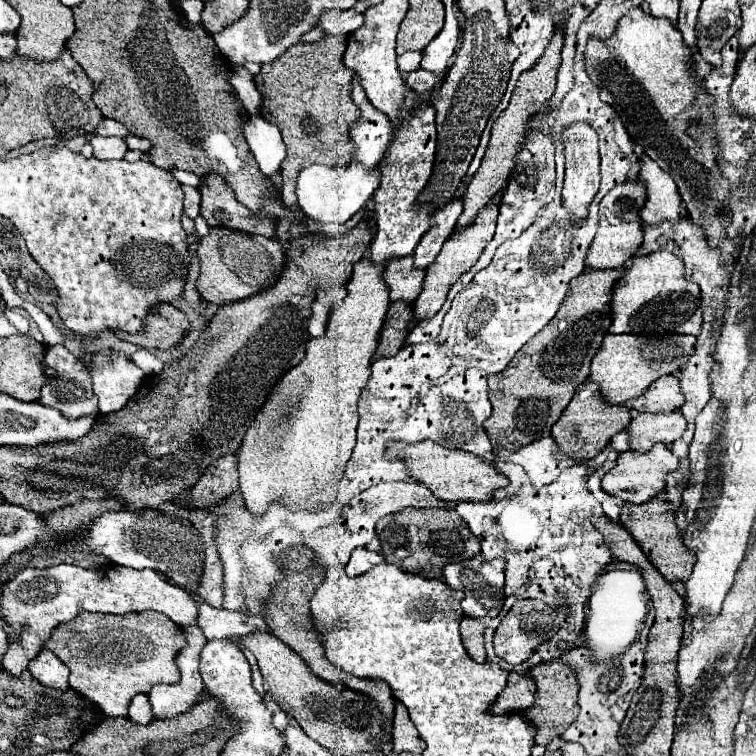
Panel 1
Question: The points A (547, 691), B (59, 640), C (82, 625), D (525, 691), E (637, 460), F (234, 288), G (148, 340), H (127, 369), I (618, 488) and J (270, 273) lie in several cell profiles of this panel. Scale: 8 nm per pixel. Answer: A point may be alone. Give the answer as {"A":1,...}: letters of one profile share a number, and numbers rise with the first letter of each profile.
{"A":1,"B":2,"C":2,"D":3,"E":4,"F":5,"G":6,"H":7,"I":4,"J":5}

